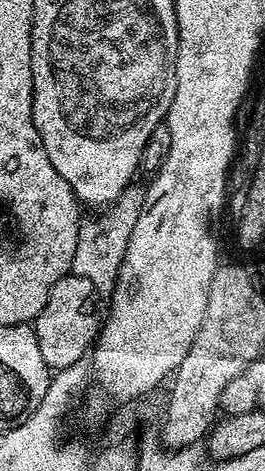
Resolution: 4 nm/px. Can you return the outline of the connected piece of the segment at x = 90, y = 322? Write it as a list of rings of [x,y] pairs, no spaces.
[[[67,275],[59,279],[56,287],[48,295],[48,303],[44,303],[44,311],[32,322],[34,334],[40,343],[40,355],[44,355],[44,363],[52,371],[72,367],[72,363],[83,360],[91,352],[100,328],[100,295],[88,279]]]

